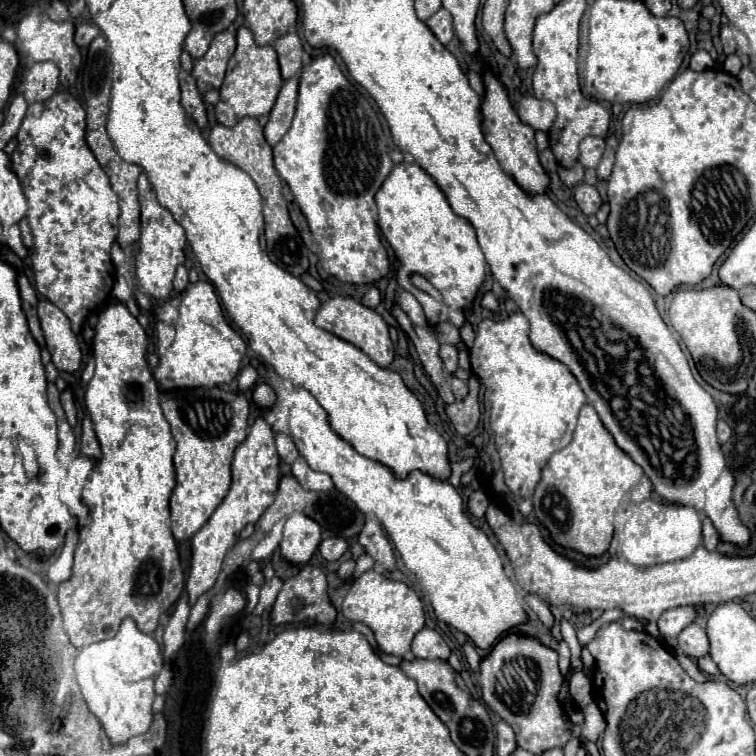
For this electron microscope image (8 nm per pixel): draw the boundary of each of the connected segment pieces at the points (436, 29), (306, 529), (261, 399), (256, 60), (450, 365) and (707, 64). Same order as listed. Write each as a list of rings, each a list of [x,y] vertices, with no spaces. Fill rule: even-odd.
[[[438,10],[436,14],[432,14],[428,20],[426,20],[428,28],[434,32],[434,36],[442,42],[442,44],[448,44],[454,36],[454,28],[452,28],[452,16],[448,14],[448,10]]]
[[[302,512],[292,514],[284,522],[284,536],[280,542],[282,556],[292,564],[304,564],[310,560],[322,540],[320,524]]]
[[[260,384],[254,388],[254,402],[262,408],[272,408],[276,404],[276,392],[268,384]]]
[[[244,26],[238,28],[236,52],[228,62],[226,78],[224,78],[224,84],[220,88],[220,102],[216,104],[218,122],[224,126],[234,126],[246,116],[258,118],[262,114],[268,114],[274,106],[274,100],[276,100],[280,88],[282,88],[282,82],[284,80],[280,76],[276,50],[270,44],[258,46],[248,28],[244,28]]]
[[[442,346],[440,348],[440,358],[444,360],[444,366],[450,374],[458,368],[458,352],[456,352],[454,346]]]
[[[698,50],[690,58],[690,68],[692,70],[710,70],[712,66],[714,66],[714,60],[710,58],[710,54],[706,50]]]

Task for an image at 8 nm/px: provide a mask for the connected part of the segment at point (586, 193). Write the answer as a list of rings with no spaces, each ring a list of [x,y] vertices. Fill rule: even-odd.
[[[578,184],[574,188],[574,198],[584,214],[596,214],[602,204],[602,198],[600,198],[596,186],[590,186],[590,184]]]

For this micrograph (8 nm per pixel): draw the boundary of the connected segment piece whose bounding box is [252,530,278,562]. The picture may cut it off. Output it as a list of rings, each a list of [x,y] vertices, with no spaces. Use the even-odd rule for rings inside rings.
[[[274,530],[274,534],[272,536],[266,536],[266,540],[260,542],[260,546],[252,552],[252,560],[260,562],[260,560],[268,558],[276,550],[276,546],[278,546],[278,540],[276,540],[276,530]]]

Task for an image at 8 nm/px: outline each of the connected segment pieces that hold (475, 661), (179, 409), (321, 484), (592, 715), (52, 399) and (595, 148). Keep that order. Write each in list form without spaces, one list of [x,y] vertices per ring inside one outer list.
[[[466,641],[462,647],[463,654],[469,663],[472,671],[478,672],[479,671],[479,664],[480,664],[480,657],[476,651],[476,648],[473,644]]]
[[[186,388],[160,392],[160,404],[176,438],[176,488],[170,498],[172,534],[176,540],[192,538],[218,508],[230,488],[234,450],[248,434],[250,404],[240,392],[212,388]]]
[[[300,456],[294,464],[292,464],[292,476],[300,482],[302,488],[306,490],[314,490],[314,492],[324,492],[324,490],[332,490],[334,482],[328,474],[324,472],[316,472],[308,466],[308,462]]]
[[[590,702],[582,712],[584,712],[582,736],[584,736],[586,740],[596,742],[596,740],[598,740],[598,736],[600,736],[600,734],[604,732],[604,728],[606,728],[604,716],[602,716],[602,712],[600,712],[600,708],[598,708],[598,704],[596,704],[596,702]]]
[[[48,382],[48,402],[50,402],[50,408],[54,410],[56,418],[58,420],[66,420],[66,414],[64,414],[62,406],[60,406],[60,392],[58,392],[54,382]]]
[[[588,136],[588,138],[584,138],[580,142],[580,158],[578,158],[578,162],[584,168],[596,168],[600,158],[602,158],[602,152],[604,152],[604,138]]]

